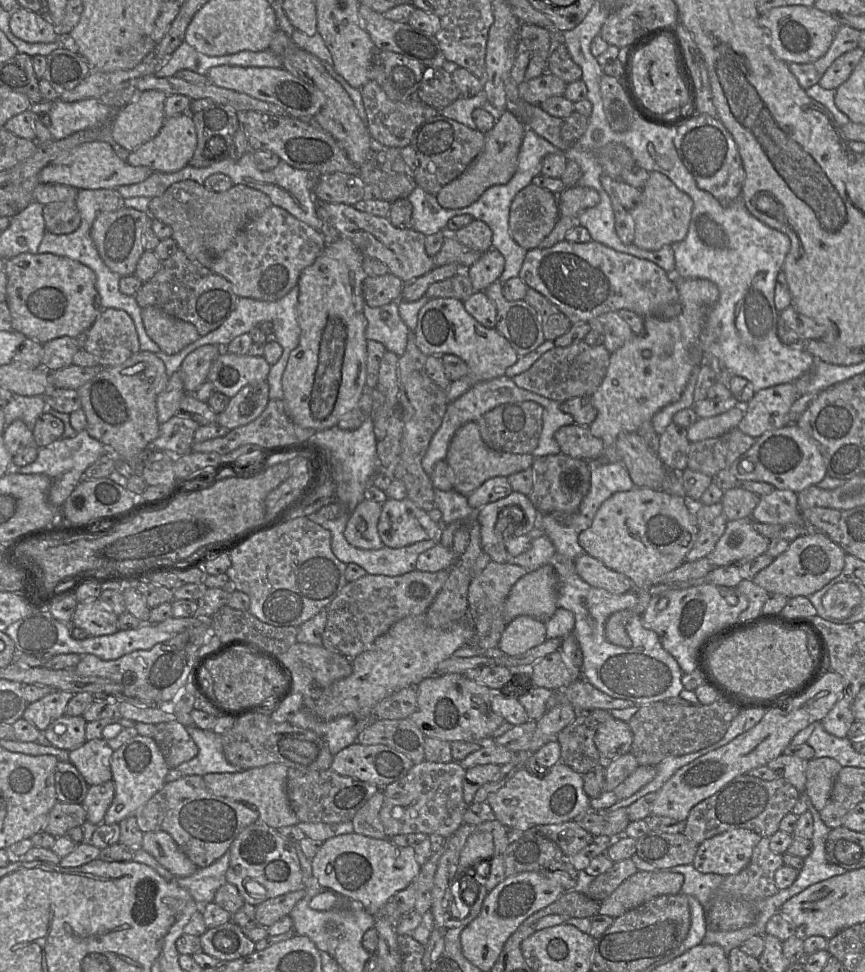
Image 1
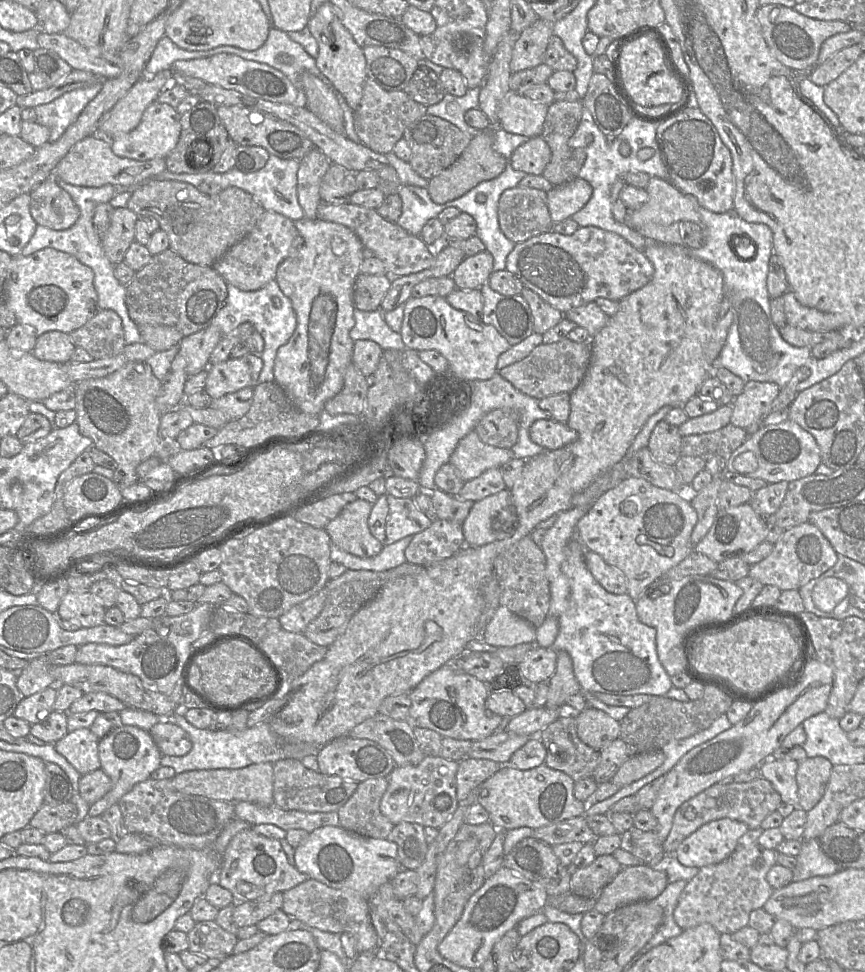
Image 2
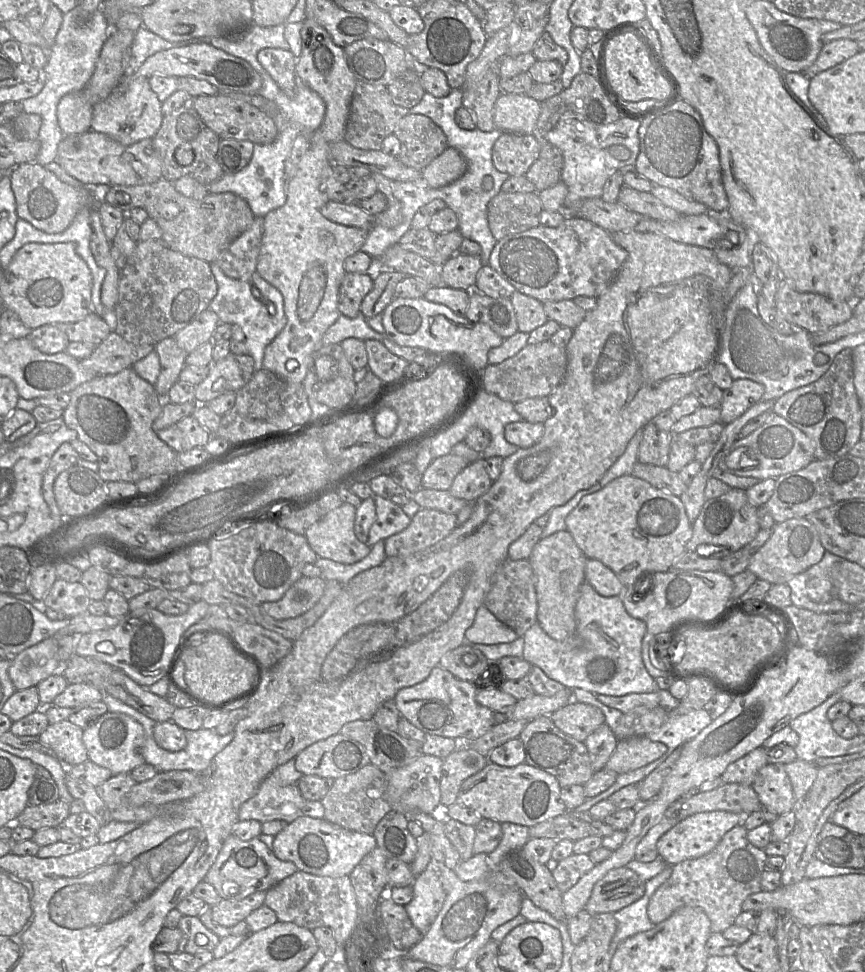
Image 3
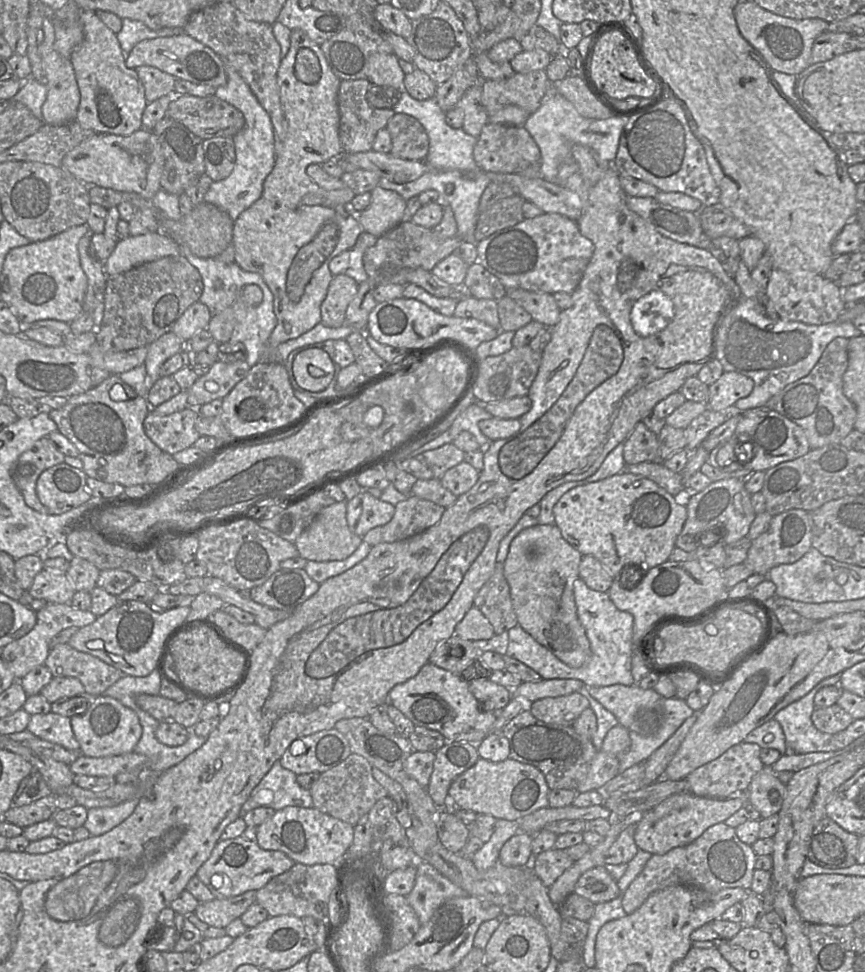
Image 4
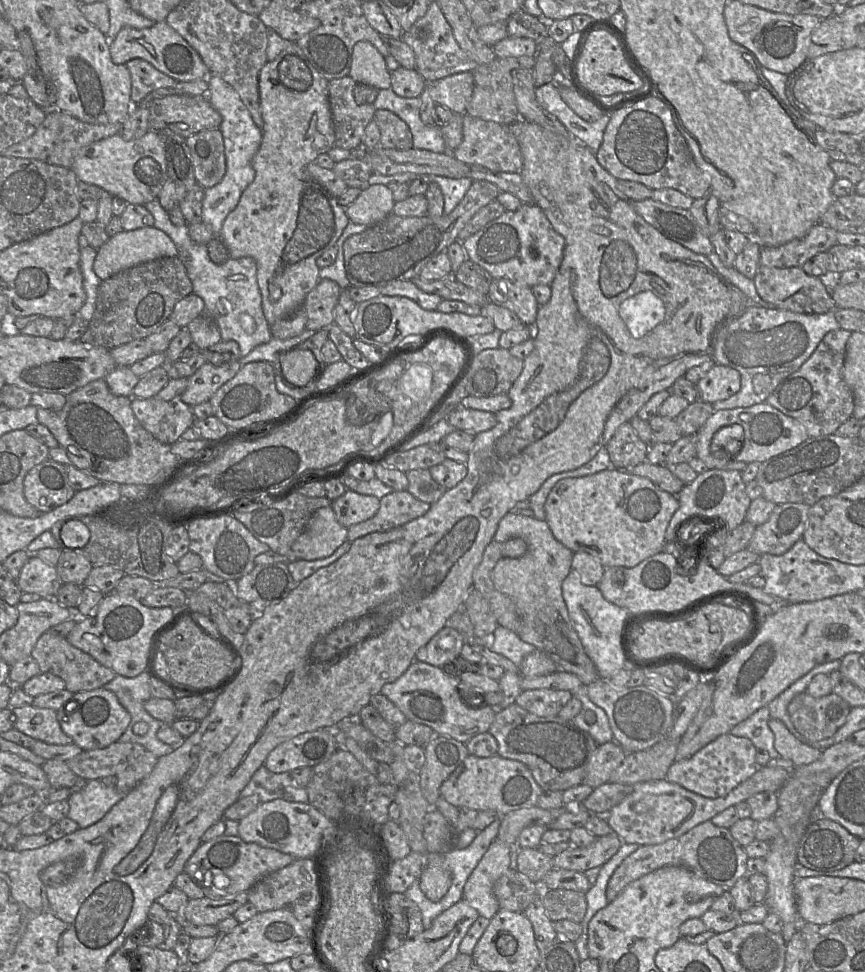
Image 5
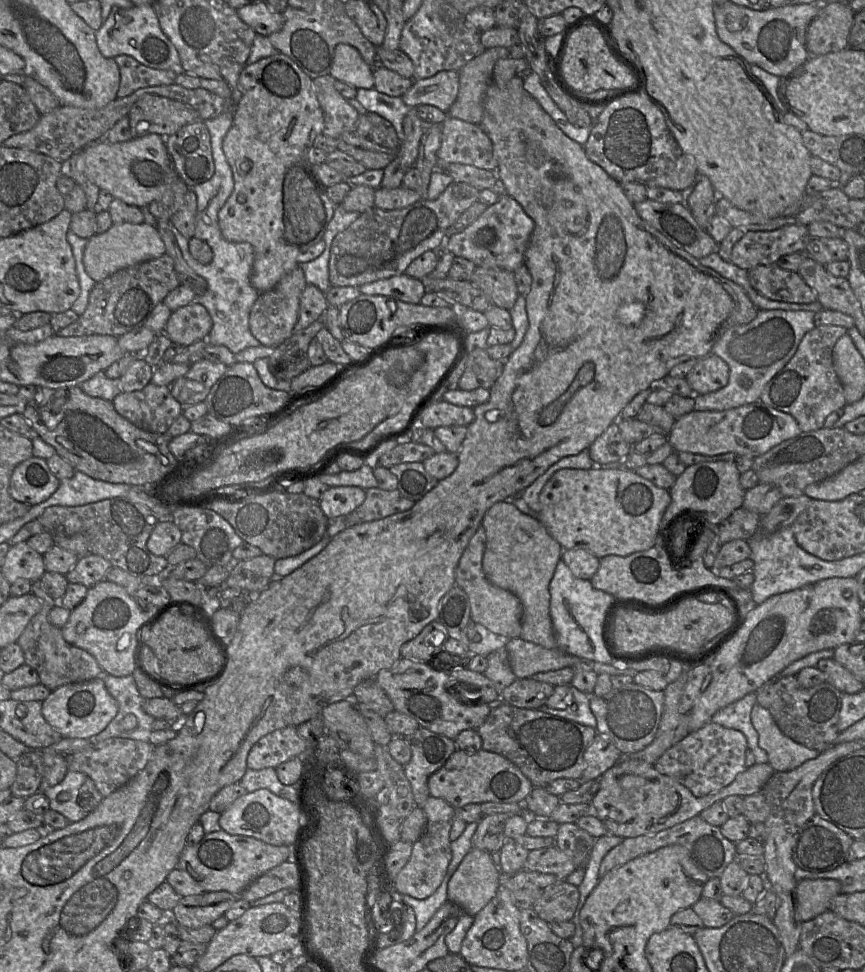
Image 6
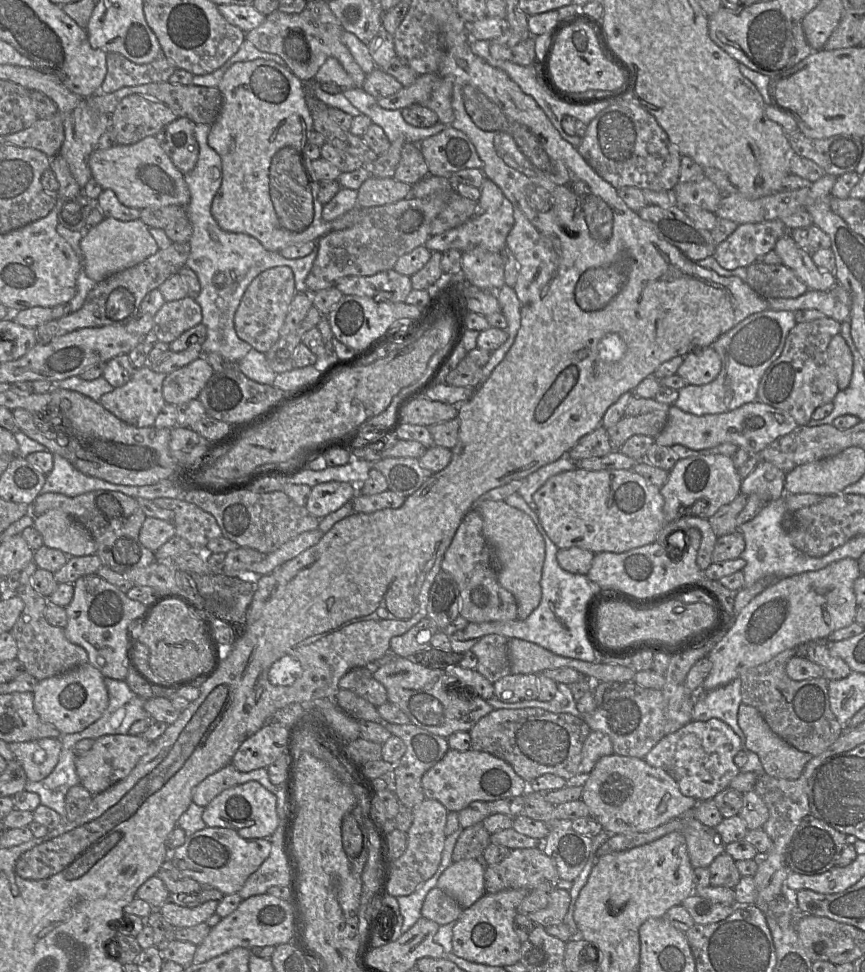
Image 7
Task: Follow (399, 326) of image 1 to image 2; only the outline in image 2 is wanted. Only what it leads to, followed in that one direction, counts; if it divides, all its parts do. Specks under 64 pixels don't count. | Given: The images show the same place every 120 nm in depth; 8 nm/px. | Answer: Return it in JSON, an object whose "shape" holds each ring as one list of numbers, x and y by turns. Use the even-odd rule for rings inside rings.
{"shape":[[355,309,354,319,355,325,350,331,353,341,372,340,383,350,403,351,406,349,401,334,388,326,384,313,380,309,372,312]]}

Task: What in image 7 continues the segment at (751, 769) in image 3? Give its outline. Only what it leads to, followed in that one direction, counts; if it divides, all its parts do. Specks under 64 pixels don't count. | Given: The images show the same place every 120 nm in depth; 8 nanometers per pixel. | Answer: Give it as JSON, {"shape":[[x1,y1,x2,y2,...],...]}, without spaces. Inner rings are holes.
{"shape":[[711,718,707,721,691,721,665,735,644,759,675,779,684,796,706,801,728,788,732,779,741,773,734,763,734,757,741,749,741,739,732,728,720,719]]}

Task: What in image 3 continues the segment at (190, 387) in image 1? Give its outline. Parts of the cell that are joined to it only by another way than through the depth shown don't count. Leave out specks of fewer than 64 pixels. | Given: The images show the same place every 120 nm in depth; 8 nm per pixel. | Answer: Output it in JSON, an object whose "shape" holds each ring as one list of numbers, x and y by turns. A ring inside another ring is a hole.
{"shape":[[207,309,195,321,178,331,173,338,177,345,189,354,210,341,219,323,218,316]]}

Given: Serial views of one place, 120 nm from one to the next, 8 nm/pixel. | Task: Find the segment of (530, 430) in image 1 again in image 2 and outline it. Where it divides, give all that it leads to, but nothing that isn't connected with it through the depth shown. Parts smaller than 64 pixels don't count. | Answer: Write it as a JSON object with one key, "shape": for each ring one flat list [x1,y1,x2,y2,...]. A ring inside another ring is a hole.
{"shape":[[511,408,494,409,476,425,480,439,490,446,511,449,518,441,520,415]]}

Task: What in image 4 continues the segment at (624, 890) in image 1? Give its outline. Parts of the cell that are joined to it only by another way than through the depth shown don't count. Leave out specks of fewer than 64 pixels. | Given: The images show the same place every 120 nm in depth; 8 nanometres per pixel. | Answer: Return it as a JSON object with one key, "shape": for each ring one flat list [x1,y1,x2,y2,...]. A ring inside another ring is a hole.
{"shape":[[604,866,592,868,583,873,575,885,574,892,595,905,614,900,622,894,617,880]]}

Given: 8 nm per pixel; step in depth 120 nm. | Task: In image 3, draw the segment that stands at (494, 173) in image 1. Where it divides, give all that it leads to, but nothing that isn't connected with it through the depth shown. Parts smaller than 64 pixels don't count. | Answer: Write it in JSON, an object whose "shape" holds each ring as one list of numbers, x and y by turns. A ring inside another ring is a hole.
{"shape":[[448,147,422,171,422,178,433,188,454,183,466,172,467,163,455,148]]}

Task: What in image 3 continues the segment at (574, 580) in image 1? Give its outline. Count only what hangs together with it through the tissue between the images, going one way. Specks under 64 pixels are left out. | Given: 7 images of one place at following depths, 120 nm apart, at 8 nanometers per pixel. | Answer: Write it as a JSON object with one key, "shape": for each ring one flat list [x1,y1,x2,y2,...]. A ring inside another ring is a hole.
{"shape":[[587,582,580,587,575,618,579,647,553,640,535,623,522,636,524,649,521,658,570,689,572,700,600,709,605,716,605,723,615,732,623,713,601,703,594,694,624,696,630,693,651,693,660,689,642,660,646,623,630,616,619,596,603,597]]}

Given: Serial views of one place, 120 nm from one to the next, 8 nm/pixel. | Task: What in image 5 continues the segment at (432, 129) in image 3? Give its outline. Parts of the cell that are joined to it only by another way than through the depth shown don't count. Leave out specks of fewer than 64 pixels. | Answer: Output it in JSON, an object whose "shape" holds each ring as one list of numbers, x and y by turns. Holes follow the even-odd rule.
{"shape":[[376,110,373,120,379,127,382,147,397,150,413,148,413,137,408,125,395,113]]}

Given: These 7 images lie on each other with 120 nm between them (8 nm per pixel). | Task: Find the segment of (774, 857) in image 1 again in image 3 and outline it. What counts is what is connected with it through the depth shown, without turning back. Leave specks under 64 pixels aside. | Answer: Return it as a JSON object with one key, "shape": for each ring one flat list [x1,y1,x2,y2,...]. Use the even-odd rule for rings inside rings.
{"shape":[[737,825,724,834,720,842,709,853,693,859,687,859,671,866,671,876,665,881,650,898,647,915,650,921,658,924,668,919,675,911,682,907,701,908,710,919,712,932,722,933,735,924,737,916,743,911,744,900,762,891,761,875,766,869,768,855,761,848,754,846,747,838,748,830,743,825]]}

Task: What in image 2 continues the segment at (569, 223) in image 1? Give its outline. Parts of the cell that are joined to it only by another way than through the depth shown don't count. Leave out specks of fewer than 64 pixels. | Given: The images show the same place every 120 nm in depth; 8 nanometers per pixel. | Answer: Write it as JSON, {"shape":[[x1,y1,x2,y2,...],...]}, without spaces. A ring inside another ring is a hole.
{"shape":[[575,178,547,192,547,203,553,224,571,218,590,200,592,186,581,178]]}

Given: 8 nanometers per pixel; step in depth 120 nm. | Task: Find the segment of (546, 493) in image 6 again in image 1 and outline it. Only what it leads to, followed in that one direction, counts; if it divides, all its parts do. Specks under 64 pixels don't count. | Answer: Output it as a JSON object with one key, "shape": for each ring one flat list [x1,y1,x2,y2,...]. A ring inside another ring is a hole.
{"shape":[[646,487,617,492,598,509,589,528,579,535,584,552,606,567,627,576,633,583,638,602,631,609,617,611,605,623,606,639,617,646,630,648,632,641,626,625,633,615,642,616,651,600,650,588,658,579,678,568,698,538,698,521,694,509,684,499]]}

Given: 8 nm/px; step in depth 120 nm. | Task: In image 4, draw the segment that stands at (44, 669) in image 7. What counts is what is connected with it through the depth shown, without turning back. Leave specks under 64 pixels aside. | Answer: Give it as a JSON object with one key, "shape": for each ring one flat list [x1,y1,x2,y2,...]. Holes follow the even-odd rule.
{"shape":[[68,643,54,645,45,665,54,677,79,680,86,694,102,695,124,675,117,668,100,659,72,648]]}

